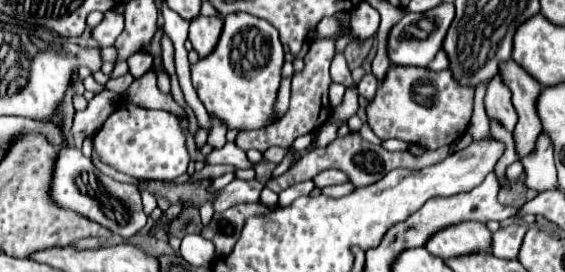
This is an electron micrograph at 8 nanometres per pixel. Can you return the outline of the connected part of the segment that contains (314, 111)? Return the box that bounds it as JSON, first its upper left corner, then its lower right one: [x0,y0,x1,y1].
[235,38,335,152]

